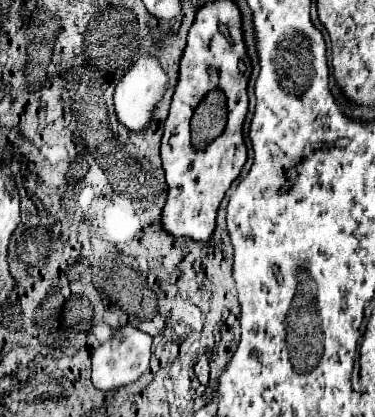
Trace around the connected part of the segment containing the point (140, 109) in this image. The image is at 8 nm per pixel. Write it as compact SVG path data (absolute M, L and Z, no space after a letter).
M142 55L126 73L124 77L120 79L118 87L116 87L116 93L114 93L114 107L116 107L116 115L118 115L118 121L122 125L126 125L130 131L142 131L146 127L146 123L150 121L152 117L152 111L154 111L154 105L162 99L164 95L164 89L166 89L166 83L168 83L168 77L166 73L162 71L160 63L148 55Z

